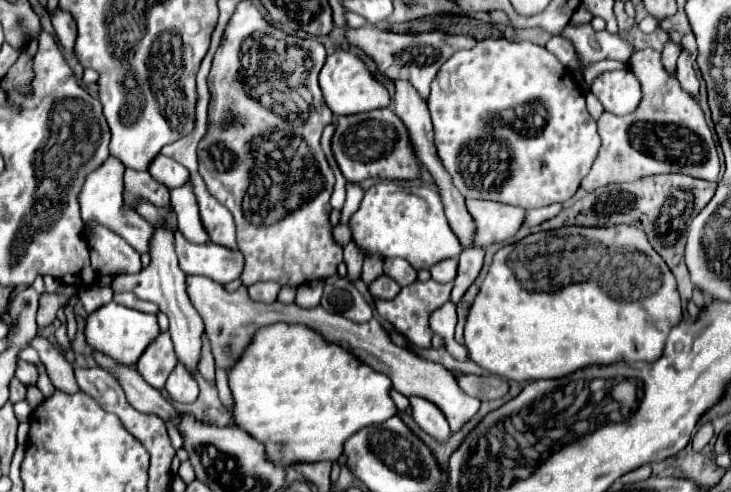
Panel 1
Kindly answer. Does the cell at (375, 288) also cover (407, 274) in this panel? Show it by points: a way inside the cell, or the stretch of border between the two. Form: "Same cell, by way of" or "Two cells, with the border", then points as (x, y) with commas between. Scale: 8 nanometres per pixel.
Two cells, with the border (384, 274), (388, 275), (393, 280), (395, 280), (402, 288)

